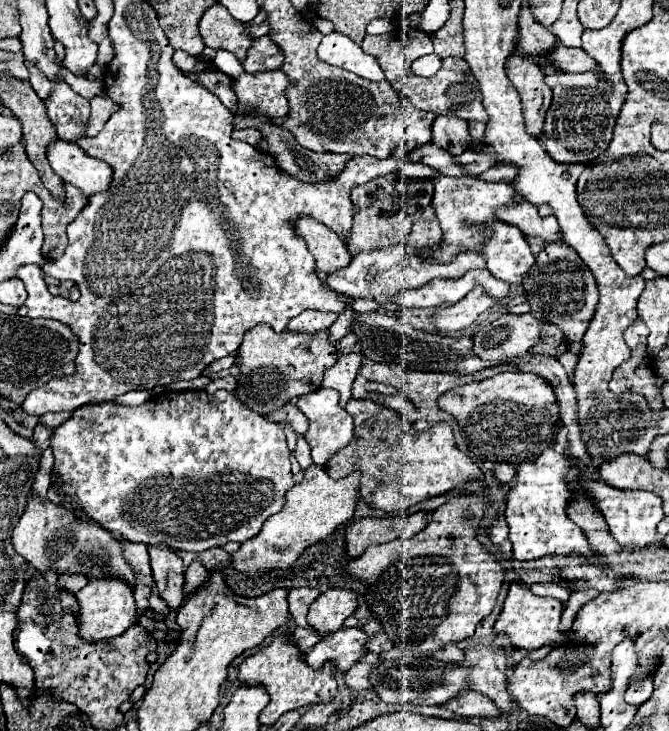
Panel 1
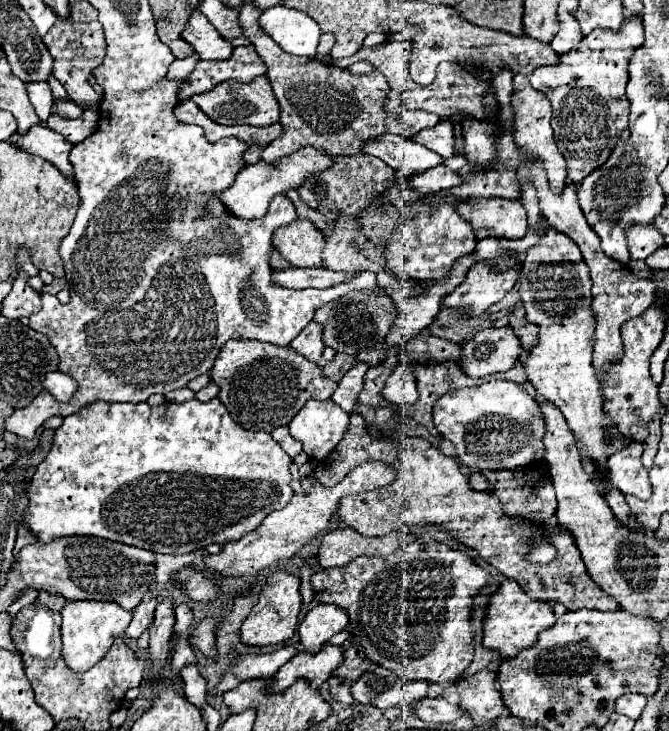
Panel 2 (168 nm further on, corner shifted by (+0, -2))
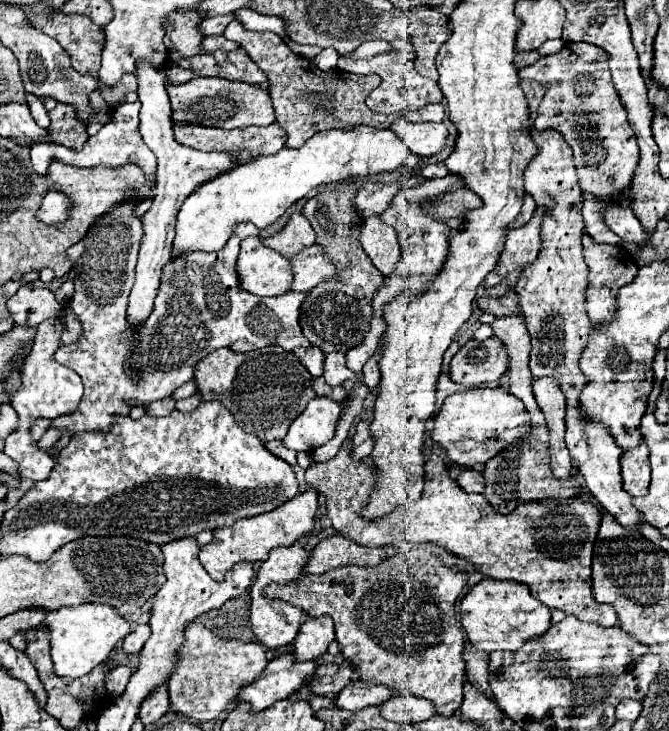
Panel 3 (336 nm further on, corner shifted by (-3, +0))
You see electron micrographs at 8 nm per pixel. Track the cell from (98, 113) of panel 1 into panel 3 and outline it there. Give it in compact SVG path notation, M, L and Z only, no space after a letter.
M57 104L51 112L51 140L55 144L69 146L73 150L81 150L83 144L87 142L87 128L85 124L77 118L75 108L69 104Z

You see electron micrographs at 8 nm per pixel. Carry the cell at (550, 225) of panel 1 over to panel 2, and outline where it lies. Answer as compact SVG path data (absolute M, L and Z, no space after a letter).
M476 198L460 202L460 216L472 224L478 240L488 236L524 238L528 232L526 212L520 200Z

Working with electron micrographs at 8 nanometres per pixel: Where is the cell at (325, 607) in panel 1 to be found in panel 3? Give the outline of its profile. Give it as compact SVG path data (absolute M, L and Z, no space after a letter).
M319 616L319 618L307 618L299 634L295 638L295 660L305 662L305 660L317 660L321 654L327 652L327 646L335 640L335 630L333 630L333 620L331 616Z

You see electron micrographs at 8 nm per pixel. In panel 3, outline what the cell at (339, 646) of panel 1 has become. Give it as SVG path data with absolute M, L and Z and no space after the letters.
M281 654L267 664L257 682L251 682L251 686L239 692L237 700L249 702L253 712L265 710L277 700L289 698L293 692L307 686L309 680L315 676L317 666L317 660L295 662L293 654Z

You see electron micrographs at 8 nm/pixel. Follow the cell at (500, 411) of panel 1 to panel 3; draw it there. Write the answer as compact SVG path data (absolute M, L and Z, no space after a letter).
M469 388L445 398L439 414L435 416L431 436L445 448L451 462L483 470L485 464L499 452L511 448L513 444L527 442L527 438L531 438L531 426L523 402L505 388Z

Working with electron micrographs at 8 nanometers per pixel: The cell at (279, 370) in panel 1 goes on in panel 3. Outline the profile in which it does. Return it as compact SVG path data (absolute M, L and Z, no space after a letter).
M265 346L251 352L219 348L197 364L195 382L203 400L221 400L235 416L239 428L259 436L263 442L285 438L291 422L305 410L307 402L315 398L313 378L307 368L293 352L285 352L279 346Z

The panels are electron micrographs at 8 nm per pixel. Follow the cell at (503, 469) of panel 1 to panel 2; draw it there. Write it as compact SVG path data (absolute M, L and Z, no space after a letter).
M474 472L474 474L470 474L468 480L470 480L470 488L472 488L472 490L478 490L478 492L490 490L490 482L488 482L488 478L486 478L482 472Z

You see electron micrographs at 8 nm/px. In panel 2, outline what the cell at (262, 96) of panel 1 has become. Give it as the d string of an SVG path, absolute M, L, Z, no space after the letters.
M260 76L252 82L236 82L236 80L228 80L218 84L216 88L204 92L204 94L196 94L194 104L198 104L208 118L212 118L218 124L230 126L230 124L250 124L250 126L270 126L274 122L278 122L280 118L280 108L276 104L272 86L268 82L266 76Z

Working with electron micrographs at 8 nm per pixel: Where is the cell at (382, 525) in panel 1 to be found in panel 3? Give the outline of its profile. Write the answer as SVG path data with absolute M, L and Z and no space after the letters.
M335 534L335 536L321 540L315 546L305 570L311 574L323 574L323 572L343 566L343 564L375 566L375 564L381 564L383 560L385 560L385 548L361 546L361 544L353 542L351 538L345 538L343 534Z

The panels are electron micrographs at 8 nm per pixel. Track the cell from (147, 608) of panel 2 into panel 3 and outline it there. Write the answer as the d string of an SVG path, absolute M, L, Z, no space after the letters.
M137 624L137 626L131 630L131 634L125 636L125 640L123 640L123 650L125 650L127 654L141 652L141 648L143 648L145 640L149 638L149 634L151 634L151 628L149 628L147 624Z

